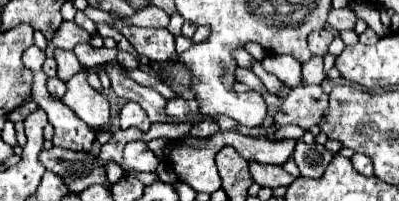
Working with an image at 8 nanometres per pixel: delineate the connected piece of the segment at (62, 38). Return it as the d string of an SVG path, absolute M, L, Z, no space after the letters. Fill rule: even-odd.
M64 20L60 28L54 32L54 36L48 40L48 48L45 50L46 58L50 58L56 48L72 50L80 42L90 42L90 34L84 28L80 28L76 22Z

